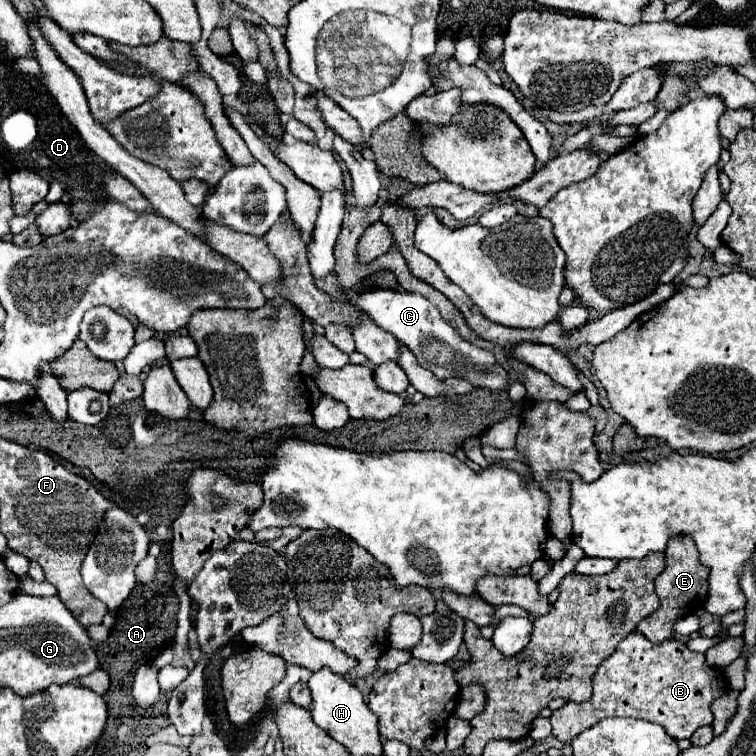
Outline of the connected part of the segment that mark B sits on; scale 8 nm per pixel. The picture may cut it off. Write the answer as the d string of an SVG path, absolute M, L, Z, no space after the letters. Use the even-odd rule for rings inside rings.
M633 630L617 644L615 652L597 666L593 674L593 696L587 702L567 702L551 714L553 736L569 746L575 736L603 718L631 716L663 726L675 740L691 738L699 726L713 722L709 706L725 690L723 670L709 666L705 654L691 652L679 640L653 644L641 632Z

